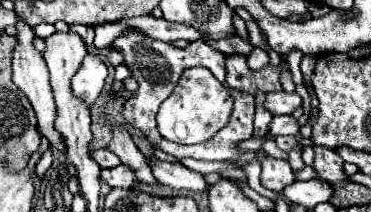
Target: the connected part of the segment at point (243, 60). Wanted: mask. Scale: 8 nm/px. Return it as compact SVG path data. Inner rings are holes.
M229 55L225 59L227 67L227 85L235 91L251 93L271 93L271 91L283 91L281 87L281 71L287 67L287 61L281 61L279 65L267 63L263 69L253 71L247 65L247 57L243 55Z

